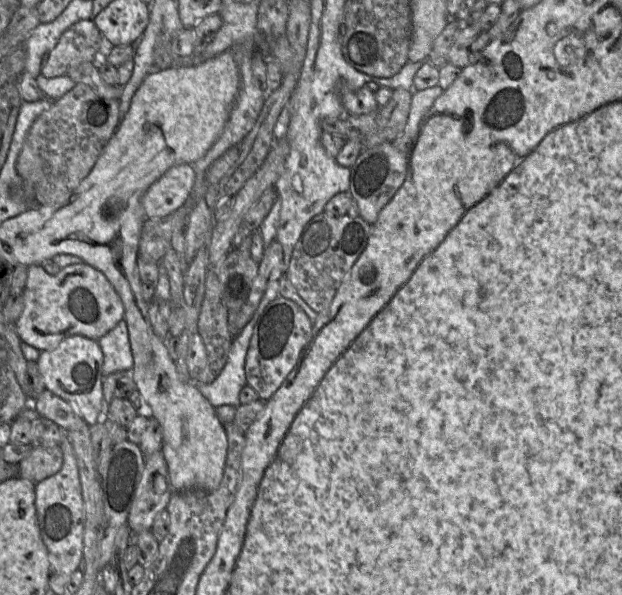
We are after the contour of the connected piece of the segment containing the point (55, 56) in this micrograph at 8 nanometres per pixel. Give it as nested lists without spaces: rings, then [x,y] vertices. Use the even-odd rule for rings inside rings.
[[[88,19],[68,28],[44,58],[40,74],[54,78],[66,75],[72,65],[105,61],[113,46],[102,37],[95,26]]]

